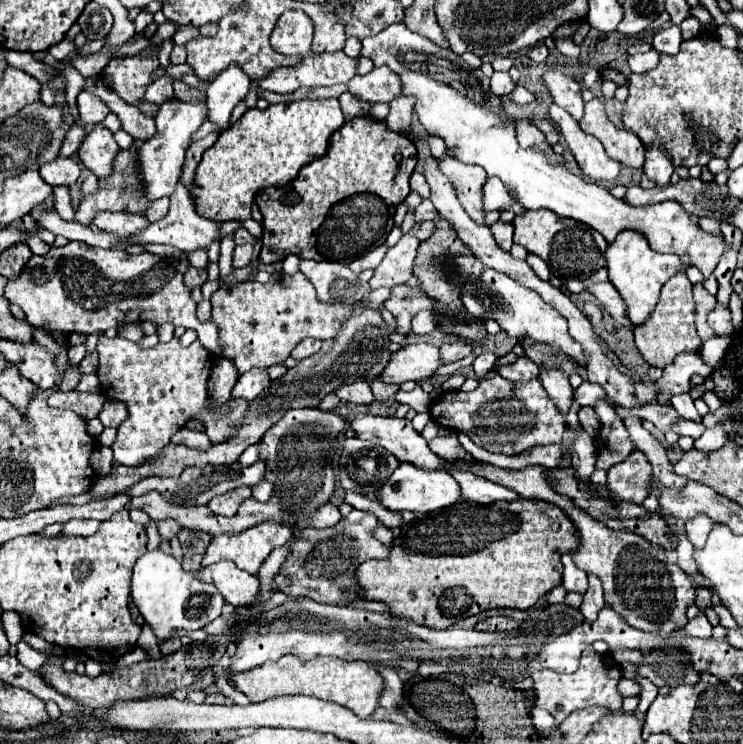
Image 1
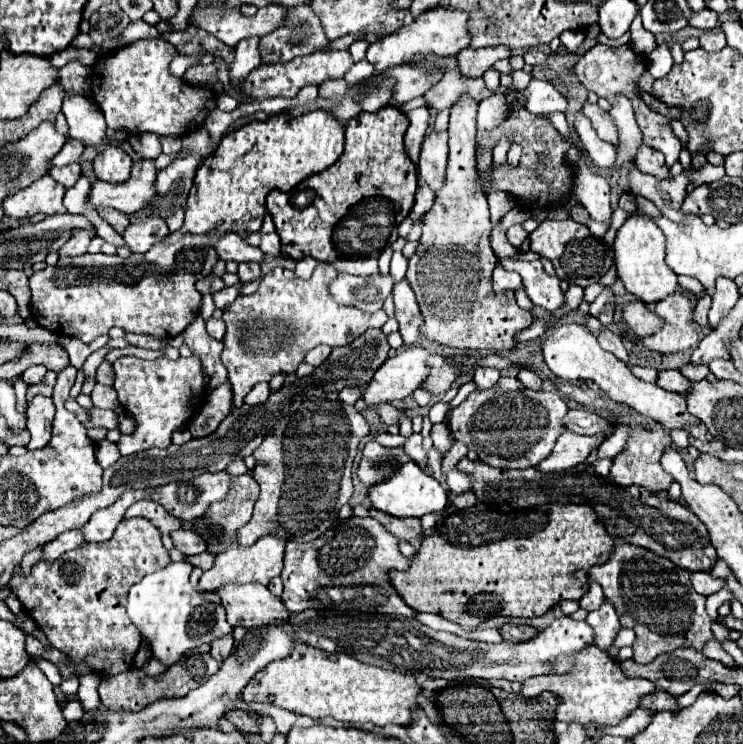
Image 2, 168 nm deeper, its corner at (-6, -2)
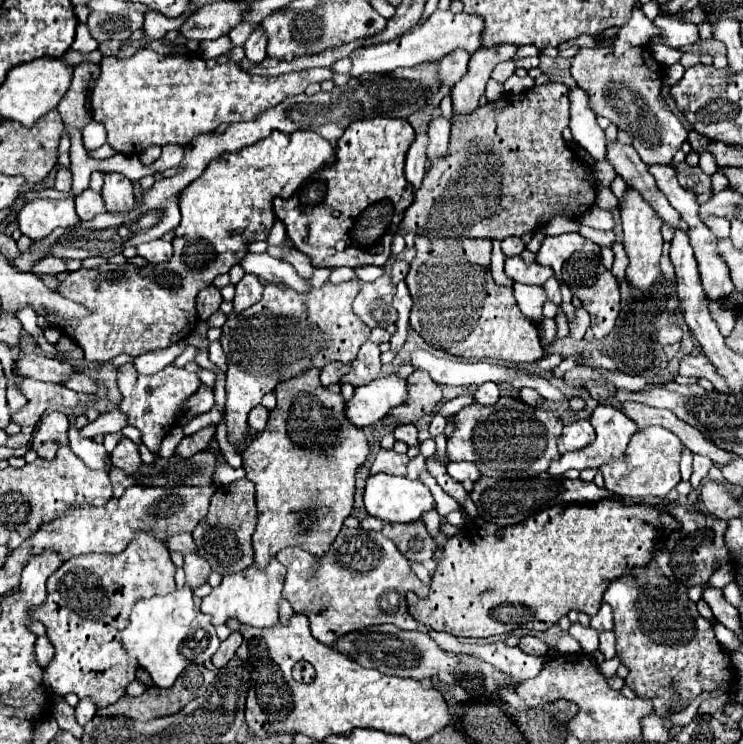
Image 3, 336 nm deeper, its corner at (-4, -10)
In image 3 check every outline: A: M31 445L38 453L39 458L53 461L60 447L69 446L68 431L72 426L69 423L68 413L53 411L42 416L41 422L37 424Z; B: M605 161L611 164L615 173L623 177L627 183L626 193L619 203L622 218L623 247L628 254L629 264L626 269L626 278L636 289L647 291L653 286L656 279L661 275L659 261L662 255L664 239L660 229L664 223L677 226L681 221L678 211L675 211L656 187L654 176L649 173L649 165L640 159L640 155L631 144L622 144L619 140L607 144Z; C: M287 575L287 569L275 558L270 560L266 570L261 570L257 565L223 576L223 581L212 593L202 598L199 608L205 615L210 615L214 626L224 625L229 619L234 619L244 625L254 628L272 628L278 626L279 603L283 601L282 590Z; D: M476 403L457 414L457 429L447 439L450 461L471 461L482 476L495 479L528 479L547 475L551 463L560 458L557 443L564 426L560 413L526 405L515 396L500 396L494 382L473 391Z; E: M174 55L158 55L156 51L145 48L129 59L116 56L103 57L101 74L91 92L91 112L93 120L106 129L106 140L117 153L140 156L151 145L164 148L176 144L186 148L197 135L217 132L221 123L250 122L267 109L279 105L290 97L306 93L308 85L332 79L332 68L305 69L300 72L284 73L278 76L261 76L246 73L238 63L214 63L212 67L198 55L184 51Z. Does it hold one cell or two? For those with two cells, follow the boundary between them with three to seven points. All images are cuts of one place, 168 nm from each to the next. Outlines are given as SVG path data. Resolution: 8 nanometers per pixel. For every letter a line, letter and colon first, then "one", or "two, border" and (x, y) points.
A: one
B: two, border (627, 185), (633, 186), (665, 222)
C: one
D: two, border (500, 396), (492, 405), (476, 402)
E: one

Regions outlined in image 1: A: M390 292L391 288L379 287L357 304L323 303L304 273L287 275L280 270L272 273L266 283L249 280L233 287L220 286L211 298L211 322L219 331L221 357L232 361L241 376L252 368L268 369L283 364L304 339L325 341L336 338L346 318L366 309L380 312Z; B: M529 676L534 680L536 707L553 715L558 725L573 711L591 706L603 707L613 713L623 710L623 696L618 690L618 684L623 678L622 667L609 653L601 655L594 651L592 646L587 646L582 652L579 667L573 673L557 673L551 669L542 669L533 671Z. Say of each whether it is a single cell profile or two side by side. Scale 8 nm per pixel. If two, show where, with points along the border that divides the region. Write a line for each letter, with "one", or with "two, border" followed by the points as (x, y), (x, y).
A: one
B: one

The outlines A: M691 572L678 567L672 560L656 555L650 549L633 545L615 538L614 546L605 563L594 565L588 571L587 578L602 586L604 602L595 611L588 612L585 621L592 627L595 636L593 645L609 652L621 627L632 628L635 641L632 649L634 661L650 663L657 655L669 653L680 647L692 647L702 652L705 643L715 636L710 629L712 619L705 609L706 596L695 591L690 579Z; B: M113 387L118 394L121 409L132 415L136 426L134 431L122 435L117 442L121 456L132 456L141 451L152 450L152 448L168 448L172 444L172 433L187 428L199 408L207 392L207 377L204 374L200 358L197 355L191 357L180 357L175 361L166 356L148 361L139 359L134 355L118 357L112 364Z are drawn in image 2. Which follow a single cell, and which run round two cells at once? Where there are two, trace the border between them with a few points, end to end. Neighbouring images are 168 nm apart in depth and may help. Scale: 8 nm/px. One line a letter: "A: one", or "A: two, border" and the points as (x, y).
A: two, border (605, 598), (617, 612), (621, 626)
B: one

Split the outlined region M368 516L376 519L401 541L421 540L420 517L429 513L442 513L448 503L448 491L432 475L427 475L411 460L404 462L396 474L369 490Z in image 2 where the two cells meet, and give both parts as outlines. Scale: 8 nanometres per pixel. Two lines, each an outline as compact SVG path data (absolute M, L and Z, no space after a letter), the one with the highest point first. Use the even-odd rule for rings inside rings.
M411 460L404 462L396 474L369 490L371 507L400 518L420 518L429 513L442 513L448 503L448 491L432 475L427 475Z
M371 506L368 508L368 516L378 520L391 535L401 541L413 542L416 539L421 540L424 536L421 532L420 518L393 517Z

